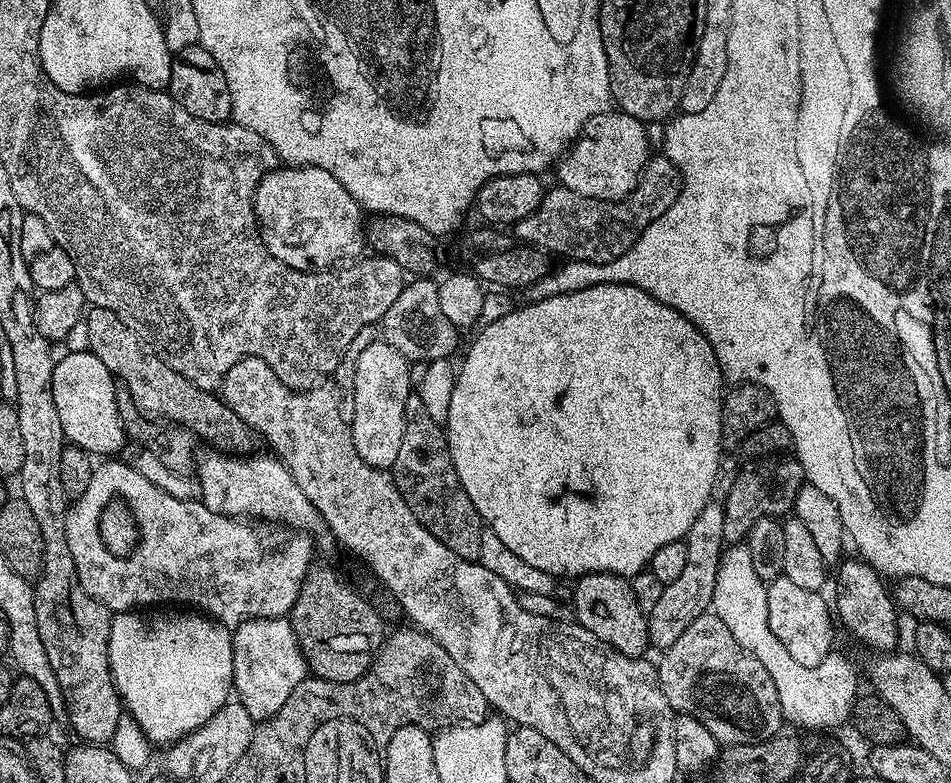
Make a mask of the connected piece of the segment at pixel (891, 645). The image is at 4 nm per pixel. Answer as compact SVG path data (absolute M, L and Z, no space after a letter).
M855 558L856 560L848 560L840 569L835 569L834 584L836 580L836 604L834 600L834 612L840 620L844 623L844 628L857 640L860 644L865 644L868 648L873 648L871 651L876 654L888 654L897 647L896 644L900 640L900 620L898 609L893 593L886 585L885 577L881 576L867 560L863 558Z

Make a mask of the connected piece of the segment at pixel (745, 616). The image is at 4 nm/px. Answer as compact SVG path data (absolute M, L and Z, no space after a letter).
M733 543L723 549L711 611L726 622L726 630L734 634L740 645L766 666L766 674L770 674L778 690L778 702L787 723L800 728L836 728L847 722L848 715L853 715L858 699L856 672L846 657L830 654L818 666L802 666L802 662L794 662L786 646L774 638L768 621L768 584L758 578L747 543Z

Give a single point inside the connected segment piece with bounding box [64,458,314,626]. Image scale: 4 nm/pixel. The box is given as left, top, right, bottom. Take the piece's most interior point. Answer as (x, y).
(234, 570)

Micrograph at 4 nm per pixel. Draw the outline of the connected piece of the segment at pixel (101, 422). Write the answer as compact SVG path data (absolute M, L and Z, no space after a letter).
M91 350L68 352L56 360L52 375L54 406L58 406L58 419L62 422L68 444L76 444L96 458L119 453L116 451L126 441L126 433L118 414L117 387L116 377L106 370L106 366L102 366L102 358L95 356Z

